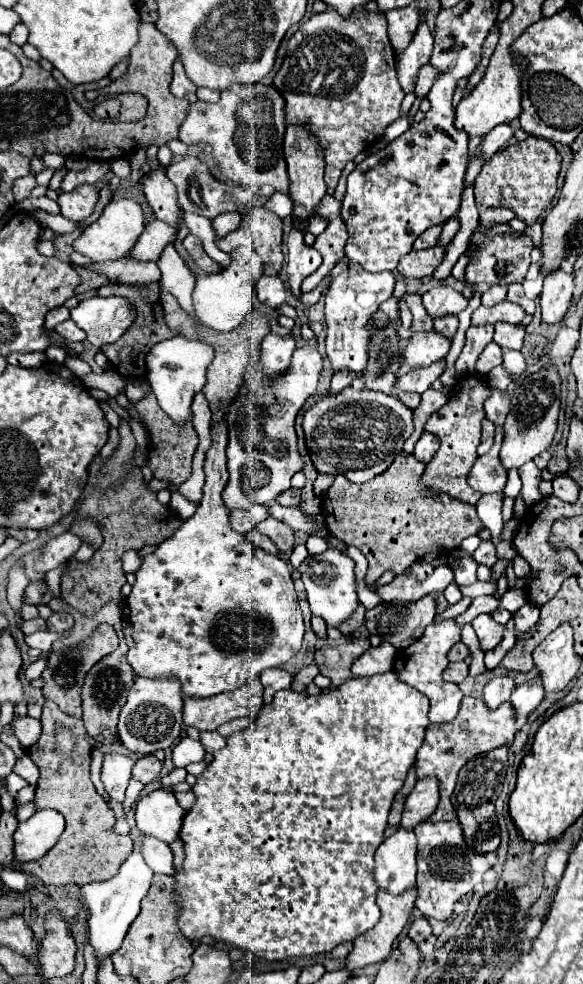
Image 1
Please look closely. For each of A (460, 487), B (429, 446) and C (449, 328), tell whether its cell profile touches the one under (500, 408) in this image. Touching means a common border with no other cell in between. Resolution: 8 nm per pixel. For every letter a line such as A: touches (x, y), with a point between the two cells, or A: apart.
A: touches (485, 399)
B: apart
C: apart

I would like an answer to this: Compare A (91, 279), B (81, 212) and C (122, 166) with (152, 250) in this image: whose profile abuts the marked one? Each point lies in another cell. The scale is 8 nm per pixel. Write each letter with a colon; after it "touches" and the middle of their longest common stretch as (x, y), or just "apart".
A: apart
B: apart
C: apart

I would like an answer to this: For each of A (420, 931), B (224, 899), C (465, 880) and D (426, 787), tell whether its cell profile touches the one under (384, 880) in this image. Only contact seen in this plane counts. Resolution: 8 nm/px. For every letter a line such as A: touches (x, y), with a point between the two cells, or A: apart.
A: apart
B: touches (372, 866)
C: touches (416, 858)
D: touches (406, 829)

